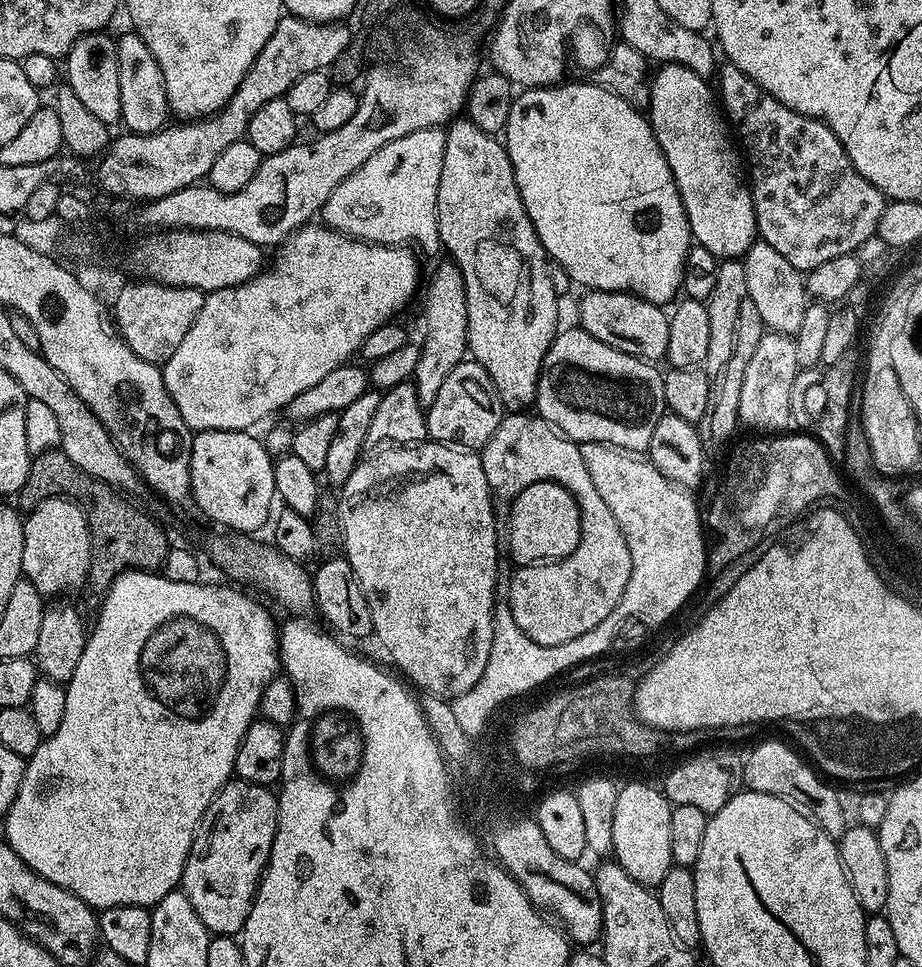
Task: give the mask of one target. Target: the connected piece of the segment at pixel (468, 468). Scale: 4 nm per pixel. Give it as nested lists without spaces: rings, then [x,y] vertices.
[[[421,442],[418,444],[410,444],[407,446],[384,446],[379,449],[380,452],[377,456],[361,459],[360,463],[356,465],[356,468],[350,474],[350,478],[338,492],[339,499],[339,515],[341,532],[344,535],[344,550],[343,555],[346,557],[349,566],[354,570],[356,580],[360,584],[360,589],[364,591],[364,597],[366,602],[370,606],[372,611],[372,631],[375,639],[380,639],[382,647],[388,651],[388,656],[417,684],[420,688],[425,688],[423,691],[430,696],[443,696],[445,700],[451,702],[456,697],[461,696],[469,692],[472,687],[478,682],[478,678],[482,678],[482,670],[486,670],[486,658],[490,658],[490,646],[494,642],[494,606],[498,599],[498,593],[496,593],[496,575],[500,572],[500,552],[502,556],[502,548],[496,545],[496,512],[492,509],[492,503],[494,503],[494,497],[492,495],[491,488],[488,487],[486,482],[486,470],[482,466],[479,455],[475,451],[465,450],[459,446],[449,446],[439,442]]]

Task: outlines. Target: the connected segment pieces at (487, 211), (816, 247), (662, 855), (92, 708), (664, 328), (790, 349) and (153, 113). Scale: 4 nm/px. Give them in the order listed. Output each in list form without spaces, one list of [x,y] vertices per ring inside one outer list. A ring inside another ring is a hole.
[[[457,118],[447,125],[444,133],[446,138],[446,150],[442,154],[442,178],[438,178],[438,206],[436,213],[438,214],[438,234],[443,251],[449,252],[451,263],[456,264],[462,270],[462,278],[466,282],[466,314],[468,315],[468,352],[471,359],[478,361],[486,370],[486,374],[490,374],[490,382],[494,382],[494,390],[498,390],[498,398],[503,402],[505,409],[508,410],[524,410],[536,399],[536,383],[540,377],[540,367],[546,356],[546,350],[550,350],[550,346],[554,342],[556,333],[561,327],[560,324],[560,304],[554,286],[550,282],[550,274],[548,266],[549,257],[544,251],[542,242],[538,238],[538,234],[534,230],[534,226],[530,222],[530,218],[526,214],[526,206],[520,197],[520,191],[516,185],[514,178],[514,170],[512,163],[508,157],[508,149],[496,136],[486,134],[484,130],[478,130],[478,126],[474,126],[474,122],[470,122],[466,118]]]
[[[727,62],[718,68],[720,88],[718,84],[718,100],[727,123],[733,129],[740,128],[738,144],[746,157],[746,172],[750,177],[756,230],[759,239],[764,240],[790,266],[797,268],[801,274],[807,274],[822,266],[822,262],[830,262],[830,258],[853,255],[868,239],[876,236],[876,227],[882,218],[886,198],[850,162],[842,142],[830,130],[830,126],[821,120],[798,114],[790,110],[778,98],[774,98],[758,82],[754,82],[738,66]]]
[[[628,784],[625,788],[623,785],[617,791],[614,802],[614,842],[611,855],[614,857],[615,863],[620,864],[622,870],[626,870],[626,874],[630,878],[634,878],[634,882],[645,886],[658,886],[662,882],[662,878],[666,878],[666,874],[674,866],[670,854],[670,814],[672,809],[673,805],[668,803],[668,799],[664,797],[663,791],[659,787],[651,788],[648,784]]]
[[[129,570],[117,576],[115,582],[107,585],[104,593],[108,593],[104,596],[104,605],[101,606],[100,617],[96,620],[96,629],[91,629],[86,646],[82,650],[82,658],[78,658],[78,670],[74,670],[74,674],[68,679],[66,685],[68,690],[66,694],[66,714],[62,717],[62,726],[58,726],[58,730],[52,736],[43,737],[38,750],[34,750],[34,754],[27,757],[24,765],[22,786],[18,786],[18,794],[14,798],[10,810],[3,813],[4,832],[2,832],[2,836],[3,839],[7,840],[8,845],[12,847],[14,854],[18,854],[18,858],[30,870],[34,870],[39,876],[46,878],[46,882],[54,882],[54,886],[62,886],[66,890],[70,890],[70,894],[82,898],[82,902],[86,902],[94,910],[103,910],[105,908],[113,908],[114,906],[138,906],[139,908],[151,909],[153,904],[156,904],[162,898],[166,898],[166,894],[175,892],[181,887],[184,878],[184,867],[186,866],[188,855],[192,849],[192,843],[196,837],[196,830],[200,827],[200,819],[204,817],[206,810],[210,806],[210,802],[220,792],[221,788],[233,779],[236,771],[238,746],[242,742],[246,730],[252,725],[252,721],[257,719],[260,711],[262,690],[266,690],[269,682],[278,675],[278,669],[280,668],[280,637],[278,635],[277,621],[272,621],[271,614],[258,601],[251,600],[250,597],[239,592],[241,590],[239,587],[230,587],[232,588],[223,588],[220,584],[207,584],[207,582],[198,584],[192,582],[174,582],[168,579],[167,576],[157,574],[152,570]]]
[[[588,290],[580,300],[579,327],[586,330],[598,342],[606,342],[606,346],[614,346],[614,350],[622,350],[622,354],[630,354],[639,360],[660,362],[668,355],[670,342],[669,313],[659,304],[652,304],[641,296],[633,296],[631,292],[597,292]]]
[[[765,331],[764,337],[758,342],[750,362],[746,362],[746,375],[742,377],[742,395],[738,401],[738,414],[743,427],[757,428],[760,434],[776,434],[780,428],[790,424],[790,386],[794,386],[794,378],[801,369],[796,353],[796,341],[793,337],[783,336],[781,332]]]
[[[125,31],[124,37],[116,40],[118,50],[118,79],[120,80],[120,93],[122,94],[122,114],[120,115],[123,127],[129,133],[137,136],[145,136],[151,132],[159,132],[170,120],[170,109],[166,98],[166,86],[162,82],[162,69],[158,67],[158,62],[154,62],[154,54],[150,54],[150,46],[142,42],[142,38],[135,32]]]

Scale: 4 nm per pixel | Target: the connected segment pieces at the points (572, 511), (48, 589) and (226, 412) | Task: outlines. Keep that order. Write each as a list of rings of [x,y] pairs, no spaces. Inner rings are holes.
[[[534,482],[512,497],[510,507],[506,552],[512,555],[513,565],[542,564],[574,554],[582,534],[582,518],[570,490],[558,482]]]
[[[51,496],[29,512],[32,513],[23,517],[23,579],[29,580],[45,598],[85,587],[92,564],[92,539],[83,507],[67,496]]]
[[[309,222],[303,228],[291,232],[283,244],[275,249],[275,252],[276,257],[273,260],[271,257],[270,266],[265,267],[252,280],[247,280],[245,284],[239,284],[233,288],[223,288],[205,295],[202,310],[198,310],[198,318],[194,318],[194,326],[190,326],[190,330],[186,330],[186,338],[182,338],[178,350],[174,350],[174,354],[170,354],[170,358],[162,366],[166,390],[178,410],[178,414],[182,414],[186,426],[191,428],[193,433],[213,432],[214,430],[242,432],[255,429],[254,426],[259,420],[266,419],[271,412],[279,413],[293,398],[302,394],[302,390],[310,390],[310,386],[318,386],[318,382],[322,382],[322,378],[326,378],[326,374],[330,374],[330,370],[338,370],[338,366],[349,363],[359,353],[364,339],[370,334],[374,334],[374,330],[378,330],[378,326],[399,317],[396,315],[411,302],[416,287],[418,287],[418,292],[422,284],[420,264],[416,261],[417,253],[411,247],[395,244],[370,244],[366,240],[355,240],[353,236],[344,236],[341,232],[335,232],[333,228],[320,222]]]

